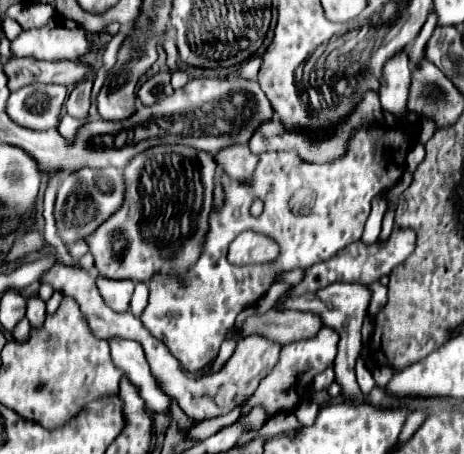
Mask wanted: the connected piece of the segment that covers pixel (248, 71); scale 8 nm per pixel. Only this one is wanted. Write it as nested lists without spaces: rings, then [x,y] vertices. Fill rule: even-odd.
[[[257,57],[257,59],[247,59],[247,61],[243,61],[241,65],[243,65],[243,77],[245,79],[255,79],[257,77],[257,71],[259,71],[259,63],[261,63],[261,59]]]

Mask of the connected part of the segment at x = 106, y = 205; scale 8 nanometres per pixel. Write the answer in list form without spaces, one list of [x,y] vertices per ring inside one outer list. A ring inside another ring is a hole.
[[[81,167],[67,175],[55,199],[55,227],[65,247],[91,235],[107,217],[111,217],[123,201],[123,171],[121,169],[91,169]]]

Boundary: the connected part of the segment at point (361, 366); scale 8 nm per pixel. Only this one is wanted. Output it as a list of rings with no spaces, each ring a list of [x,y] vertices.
[[[359,355],[357,357],[357,365],[355,365],[355,373],[357,373],[357,383],[359,383],[359,389],[367,395],[373,387],[375,387],[375,381],[373,381],[373,377],[371,377],[371,373],[369,373],[369,369],[365,367],[365,362],[363,361],[363,357]]]

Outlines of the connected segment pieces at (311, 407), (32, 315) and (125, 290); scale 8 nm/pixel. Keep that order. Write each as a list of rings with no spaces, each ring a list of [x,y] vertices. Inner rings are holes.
[[[309,401],[309,403],[301,403],[293,413],[301,421],[301,425],[311,425],[311,423],[315,423],[315,419],[319,415],[319,407],[317,407],[317,403]]]
[[[29,297],[27,299],[27,315],[31,325],[41,325],[45,321],[45,301],[39,297]]]
[[[99,277],[97,279],[97,287],[99,287],[99,293],[103,297],[103,301],[117,313],[123,313],[129,309],[129,301],[131,301],[131,295],[133,295],[133,283],[127,281],[127,279],[103,279]]]

